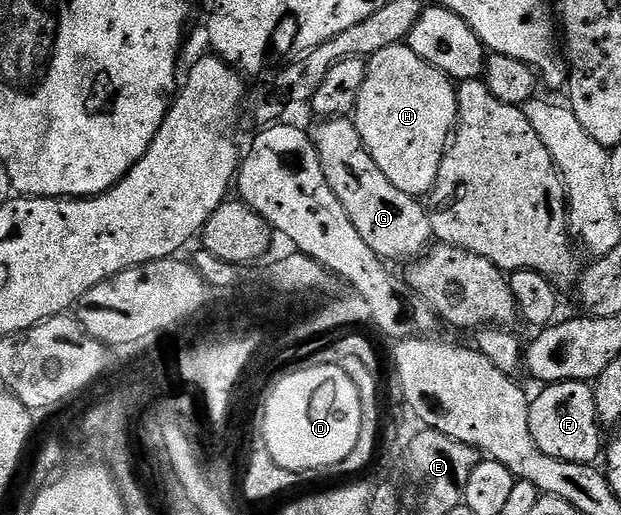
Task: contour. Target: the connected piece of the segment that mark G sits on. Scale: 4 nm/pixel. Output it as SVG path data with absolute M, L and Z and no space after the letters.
M324 118L319 123L320 125L316 129L311 129L311 141L316 146L326 182L329 183L334 198L338 198L338 202L346 210L350 222L354 224L354 230L358 230L358 238L362 238L362 242L366 242L366 246L370 246L370 250L375 256L385 262L393 262L392 260L411 262L417 259L434 240L425 205L419 199L407 196L402 190L398 190L390 182L390 178L386 178L378 170L378 166L370 158L370 154L364 149L356 125L351 119Z

